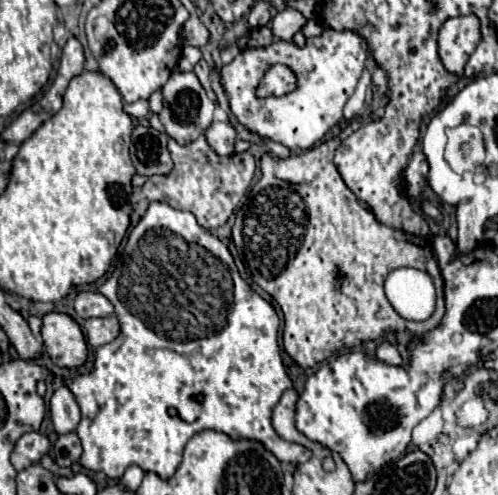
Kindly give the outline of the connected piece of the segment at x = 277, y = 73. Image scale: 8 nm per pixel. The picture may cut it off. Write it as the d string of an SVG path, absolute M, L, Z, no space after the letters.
M274 64L262 78L260 86L258 86L258 96L266 98L272 94L288 94L296 88L296 76L292 74L292 70L288 66L282 64Z

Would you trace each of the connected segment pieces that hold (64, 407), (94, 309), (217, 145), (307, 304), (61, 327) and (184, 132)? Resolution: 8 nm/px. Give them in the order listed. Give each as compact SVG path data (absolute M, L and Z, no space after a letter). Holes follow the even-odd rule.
M60 386L52 394L50 416L52 416L52 424L58 434L68 434L68 432L76 430L76 426L80 422L80 408L76 404L74 394L66 386Z
M88 290L78 292L78 296L74 298L74 310L82 318L92 318L92 316L110 316L114 312L114 306L100 292Z
M214 122L206 130L206 140L210 148L218 156L228 156L234 152L234 140L236 140L236 130L228 122Z
M353 121L338 136L299 156L280 160L272 160L268 154L262 156L261 177L250 190L246 202L236 212L236 222L232 226L232 238L236 246L242 248L242 256L248 258L248 270L252 280L262 290L266 290L282 308L283 348L302 368L312 368L318 362L326 360L336 350L352 349L362 344L364 340L380 338L384 332L390 330L424 334L432 330L444 316L444 282L440 280L440 268L434 258L432 244L428 240L410 236L404 230L378 222L370 206L366 206L366 202L360 202L338 174L333 161L335 151L348 135L359 128L359 122ZM278 163L282 163L282 178L275 175ZM400 266L424 270L434 280L436 310L424 322L402 318L390 306L384 294L386 274Z
M50 312L42 318L42 342L56 366L78 368L86 360L86 342L80 326L60 312Z
M174 72L166 86L162 88L162 102L164 108L158 114L160 122L164 124L168 136L172 136L178 144L190 144L194 138L198 138L214 120L214 102L208 98L206 90L198 82L194 72Z

